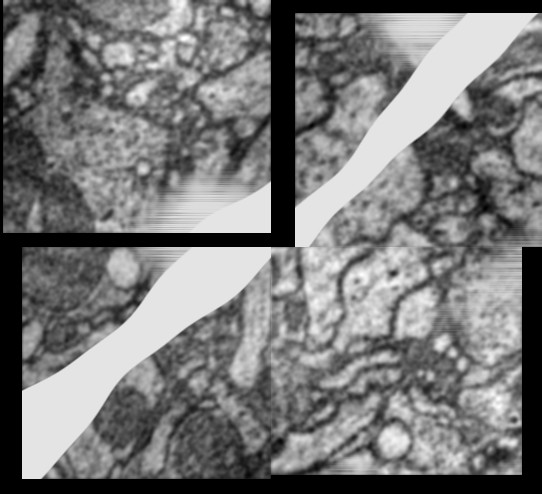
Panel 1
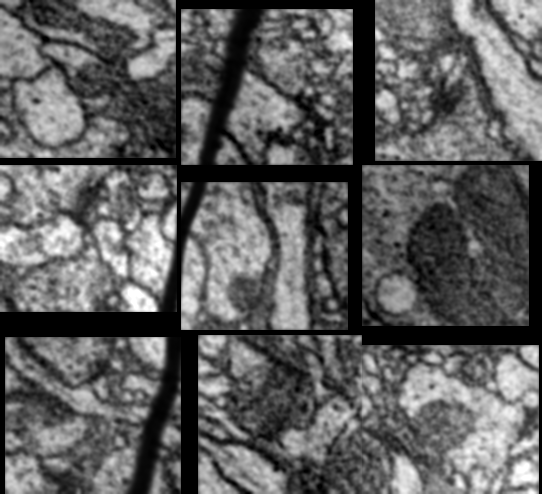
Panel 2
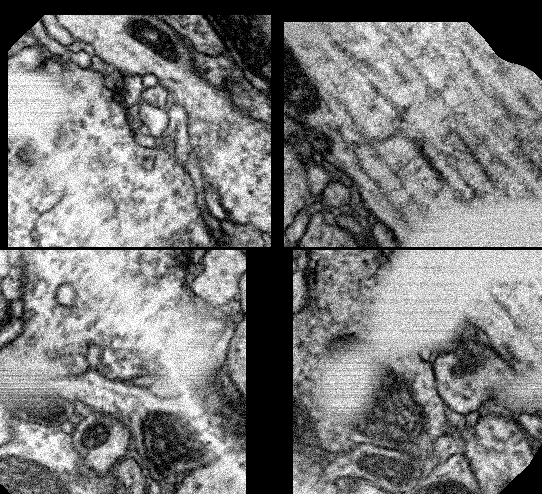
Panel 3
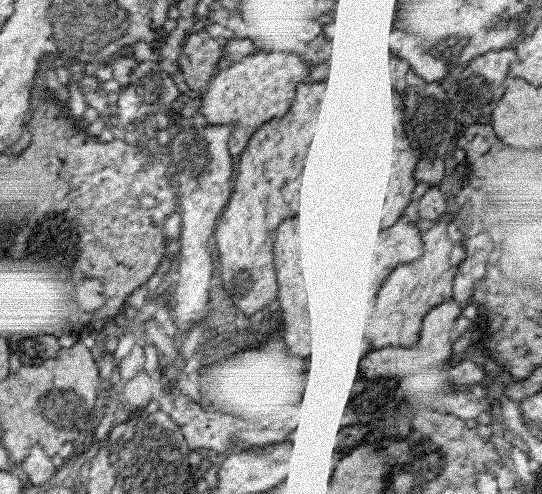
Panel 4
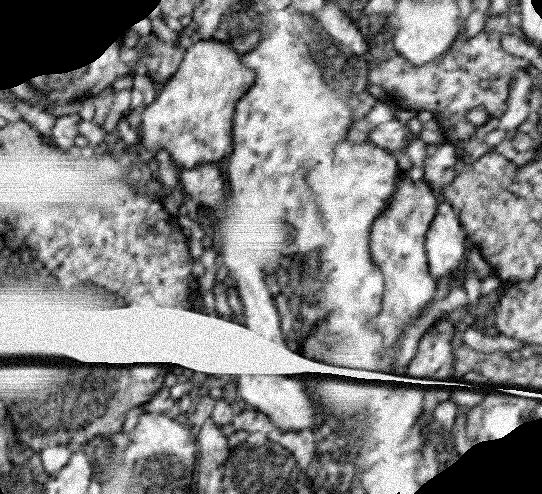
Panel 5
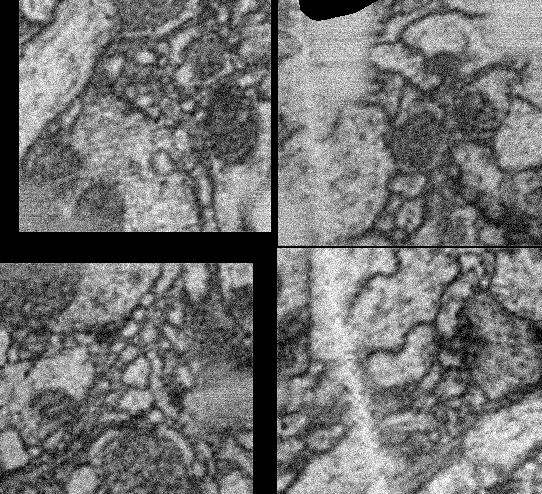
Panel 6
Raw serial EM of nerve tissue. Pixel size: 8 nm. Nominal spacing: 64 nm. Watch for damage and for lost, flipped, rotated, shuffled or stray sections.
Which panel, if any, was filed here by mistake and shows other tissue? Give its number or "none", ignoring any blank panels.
3

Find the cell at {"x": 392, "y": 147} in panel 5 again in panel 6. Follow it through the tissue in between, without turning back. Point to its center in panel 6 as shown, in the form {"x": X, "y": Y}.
{"x": 410, "y": 214}

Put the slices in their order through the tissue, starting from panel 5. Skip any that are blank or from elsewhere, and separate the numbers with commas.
5, 1, 2, 4, 6

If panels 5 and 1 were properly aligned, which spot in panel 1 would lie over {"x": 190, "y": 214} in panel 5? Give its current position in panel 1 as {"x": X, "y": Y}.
{"x": 182, "y": 170}

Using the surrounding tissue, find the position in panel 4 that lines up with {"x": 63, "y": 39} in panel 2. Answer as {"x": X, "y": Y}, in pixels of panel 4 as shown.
{"x": 499, "y": 47}

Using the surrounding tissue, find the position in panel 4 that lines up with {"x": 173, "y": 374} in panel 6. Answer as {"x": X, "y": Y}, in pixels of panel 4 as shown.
{"x": 168, "y": 365}

